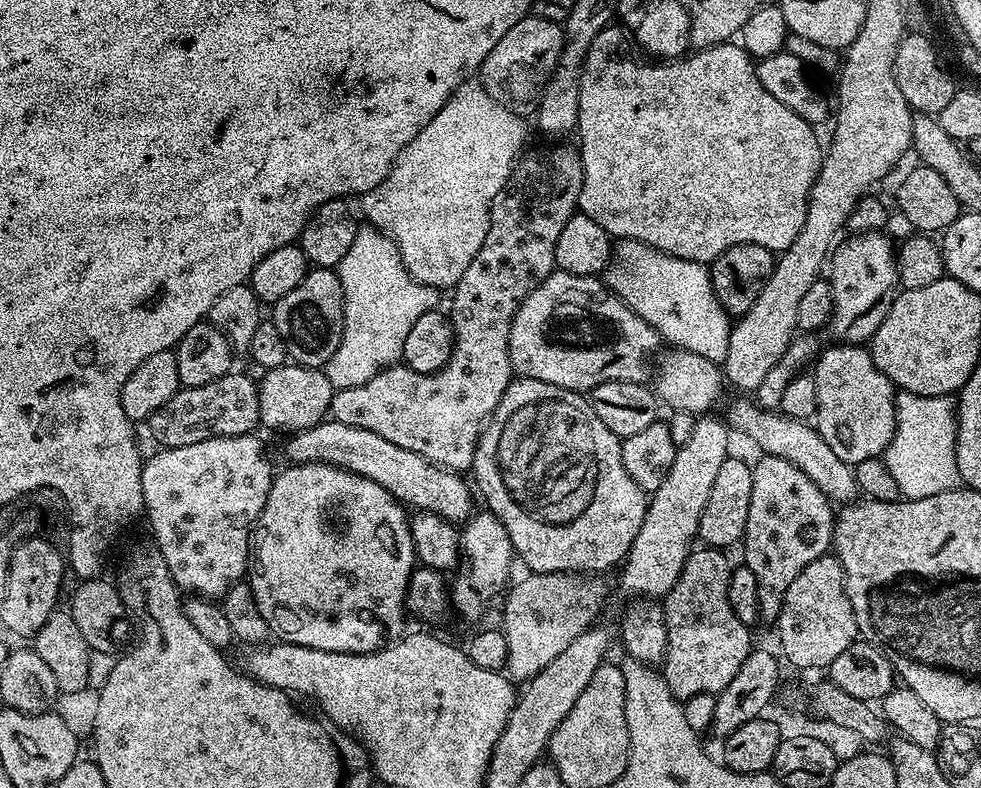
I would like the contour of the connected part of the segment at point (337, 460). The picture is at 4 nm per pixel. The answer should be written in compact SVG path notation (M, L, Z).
M325 418L312 428L291 433L287 440L288 445L285 446L284 452L289 456L292 464L319 462L344 468L348 472L370 478L372 482L378 482L378 486L386 489L401 504L408 506L412 503L413 509L432 512L449 522L464 522L473 515L472 492L468 489L468 484L464 481L465 477L461 473L452 472L448 468L443 468L441 464L430 462L422 458L422 454L414 454L414 450L402 450L402 446L394 446L394 442L386 442L382 434L374 434L374 430L362 430L358 426L346 426L337 420Z

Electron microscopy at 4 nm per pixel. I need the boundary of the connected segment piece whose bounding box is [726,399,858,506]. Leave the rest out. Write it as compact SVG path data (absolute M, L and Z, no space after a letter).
M751 399L748 400L734 401L732 409L728 416L726 415L727 423L735 431L737 428L742 435L749 436L761 448L761 453L781 456L798 466L798 470L802 470L802 474L806 474L806 478L810 478L810 482L814 482L814 486L818 486L818 490L822 490L822 494L826 494L826 498L831 500L833 505L843 506L857 499L858 489L853 465L842 462L842 458L838 458L838 454L834 454L834 450L826 446L826 442L811 423L791 420L786 415L761 408Z

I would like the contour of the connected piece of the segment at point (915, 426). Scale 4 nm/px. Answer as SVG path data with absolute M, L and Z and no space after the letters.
M897 391L896 429L882 459L905 500L930 498L961 487L956 457L956 404L947 396Z

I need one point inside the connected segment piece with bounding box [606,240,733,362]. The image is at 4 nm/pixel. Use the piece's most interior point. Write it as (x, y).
(676, 296)

